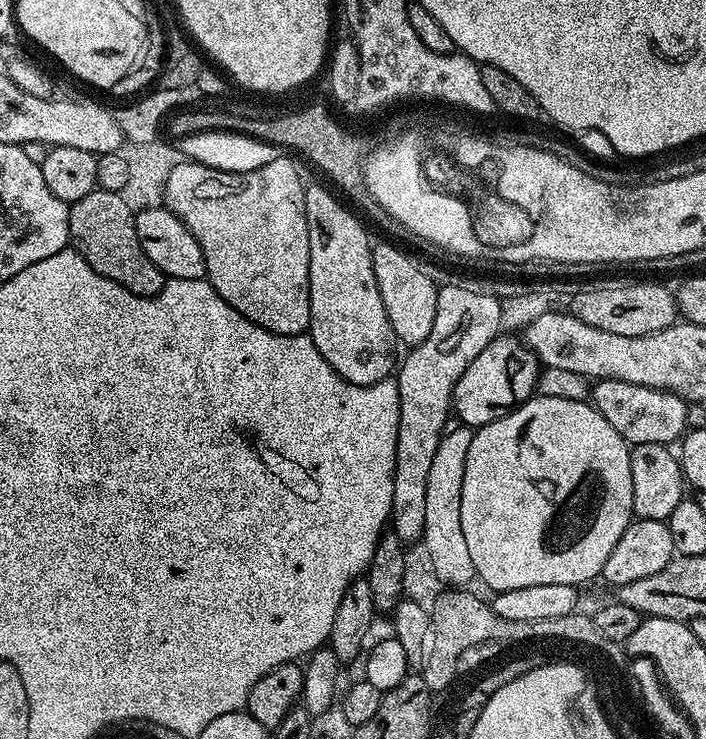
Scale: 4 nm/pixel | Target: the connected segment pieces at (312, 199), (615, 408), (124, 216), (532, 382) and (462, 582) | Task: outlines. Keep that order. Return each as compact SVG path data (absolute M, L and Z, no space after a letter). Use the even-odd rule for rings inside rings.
M309 183L304 189L306 230L310 238L310 322L307 335L311 336L314 346L318 346L318 354L322 354L322 358L326 358L326 362L346 378L346 382L377 384L393 375L398 360L398 341L390 326L390 318L386 318L382 294L378 294L378 278L374 278L372 261L373 241L368 240L363 222L339 200L341 197L331 187L328 188Z
M598 380L591 385L590 400L602 418L606 418L606 422L610 422L610 426L614 426L614 430L618 430L629 445L658 442L672 446L685 435L688 428L688 404L673 392L638 386L634 382Z
M96 187L86 198L78 198L68 205L68 238L71 247L98 274L118 282L126 290L139 296L157 296L163 290L166 277L138 242L136 212L119 192Z
M501 334L466 366L466 374L458 378L452 395L452 412L461 425L475 430L502 418L507 412L532 399L540 377L541 363L523 339L511 340Z
M467 431L445 435L440 440L438 454L434 454L434 466L430 466L428 479L428 526L426 545L435 557L437 574L448 586L468 586L477 579L474 562L470 559L470 549L462 535L462 474L466 470L466 450L470 439Z

